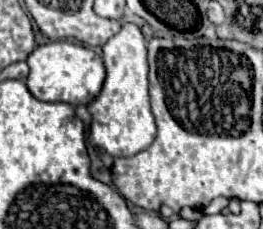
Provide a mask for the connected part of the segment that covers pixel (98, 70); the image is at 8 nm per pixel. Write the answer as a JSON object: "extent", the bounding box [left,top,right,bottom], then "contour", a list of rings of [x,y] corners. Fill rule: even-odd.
{"extent":[25,41,105,107],"contour":[[[49,41],[45,45],[37,45],[29,53],[27,65],[29,65],[29,77],[25,81],[27,89],[39,101],[63,101],[73,107],[87,105],[101,91],[105,79],[103,59],[95,51],[71,41]]]}

